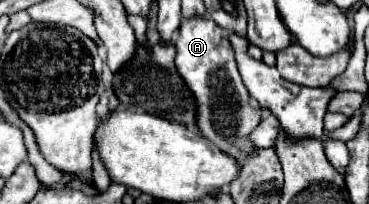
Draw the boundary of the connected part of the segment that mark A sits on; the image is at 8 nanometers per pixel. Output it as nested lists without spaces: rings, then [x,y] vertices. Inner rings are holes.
[[[193,16],[181,22],[173,42],[177,46],[175,66],[197,100],[199,132],[205,138],[211,138],[211,142],[215,142],[225,154],[231,154],[239,164],[243,164],[245,158],[255,152],[249,142],[249,134],[261,122],[261,110],[251,104],[247,88],[241,82],[227,30],[215,26],[211,18]]]

